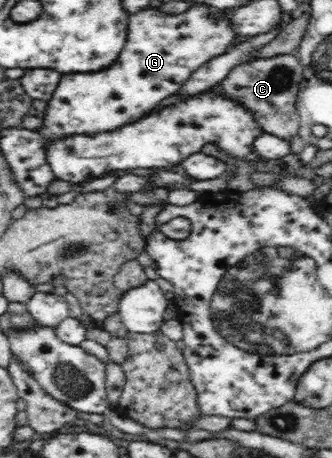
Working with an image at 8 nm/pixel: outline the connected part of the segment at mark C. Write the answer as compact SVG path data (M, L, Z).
M296 53L279 54L271 57L252 59L235 66L228 76L209 90L216 91L252 111L262 132L290 141L299 135L300 116L297 97L303 79L302 64Z

